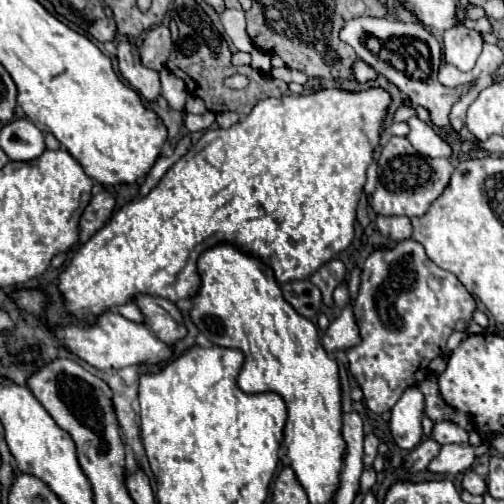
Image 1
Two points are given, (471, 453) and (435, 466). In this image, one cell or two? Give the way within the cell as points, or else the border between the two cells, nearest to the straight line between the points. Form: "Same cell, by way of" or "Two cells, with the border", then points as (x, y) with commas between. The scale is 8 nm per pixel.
Same cell, by way of (465, 459)

